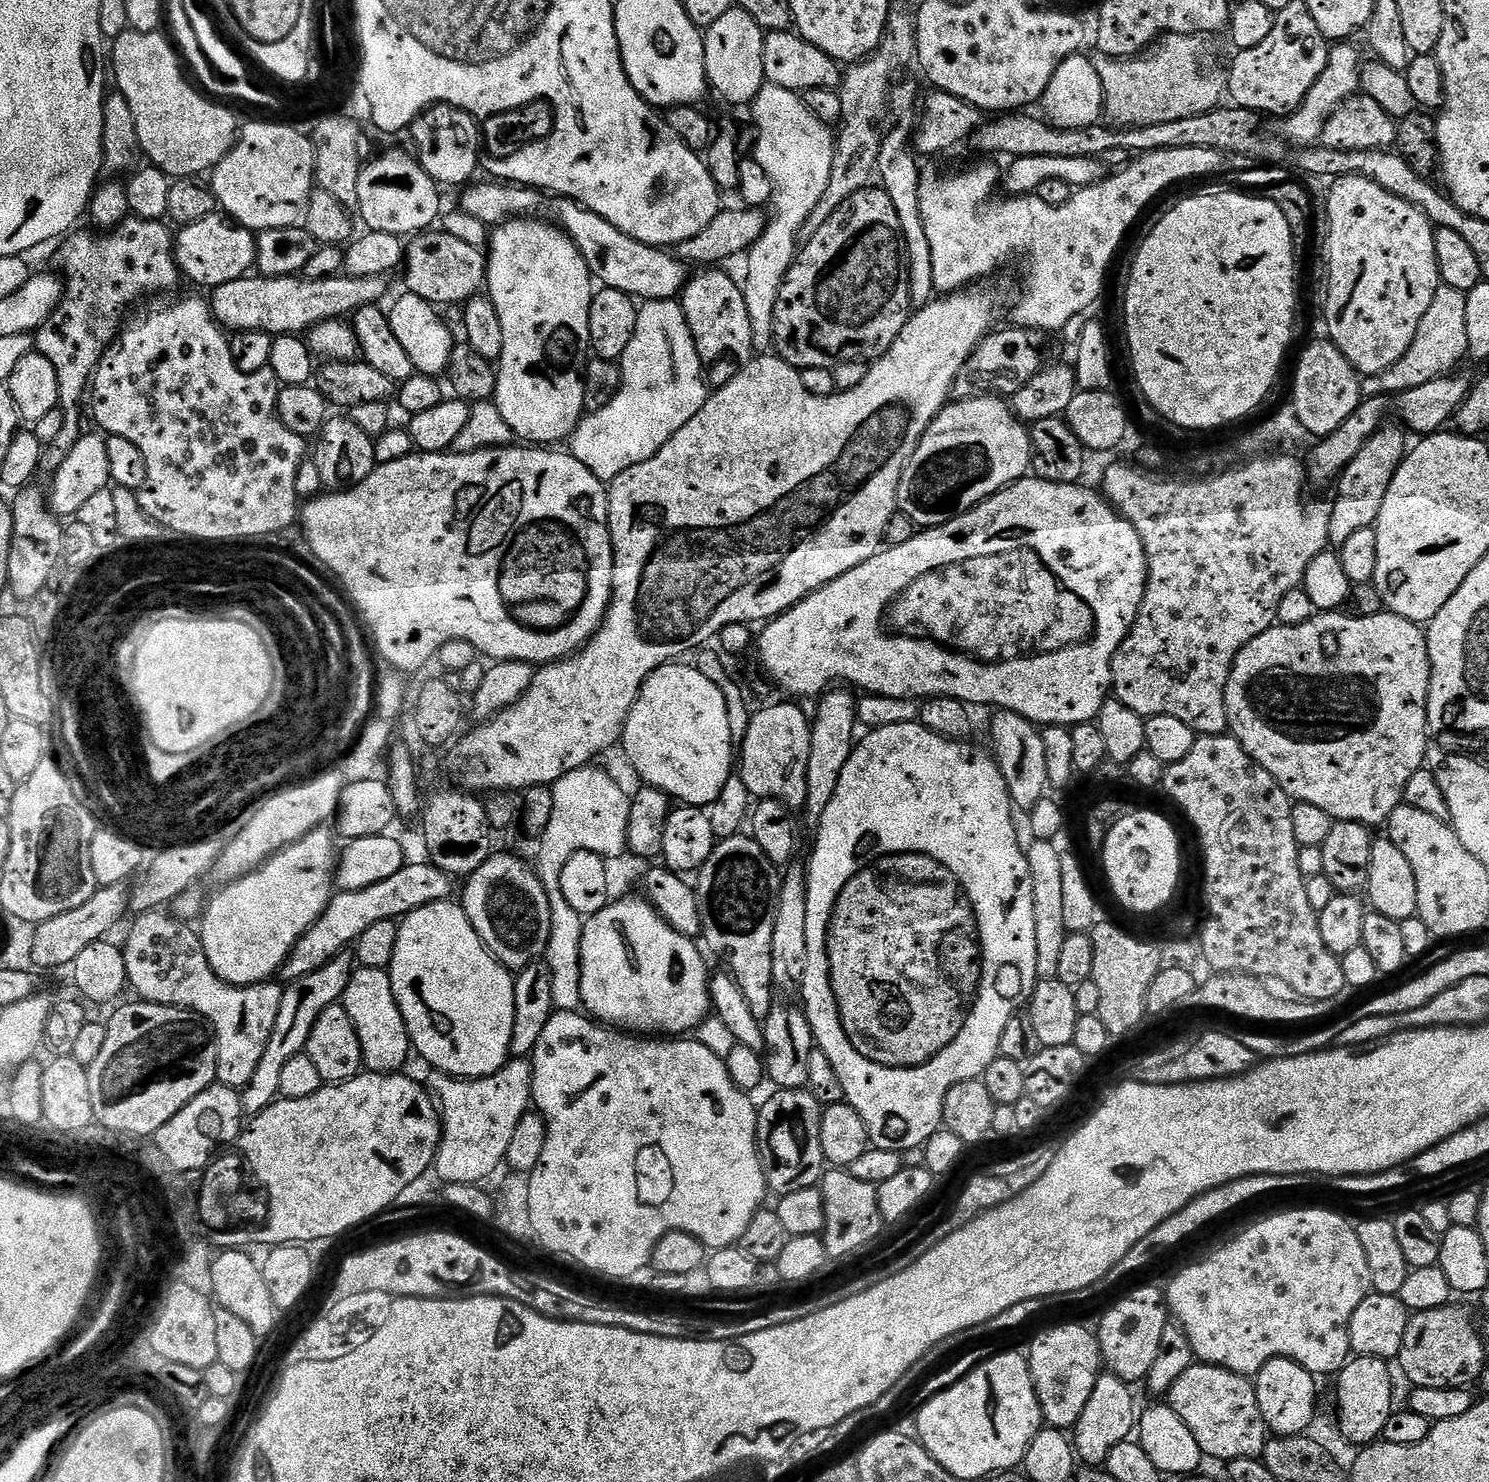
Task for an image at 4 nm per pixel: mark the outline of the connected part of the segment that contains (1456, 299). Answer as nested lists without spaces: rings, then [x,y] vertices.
[[[1441,284],[1430,302],[1430,310],[1422,317],[1418,334],[1410,342],[1410,350],[1390,366],[1381,376],[1370,376],[1363,381],[1362,392],[1365,397],[1386,396],[1414,390],[1414,386],[1426,386],[1440,376],[1447,376],[1460,359],[1468,356],[1468,339],[1466,338],[1466,294]]]

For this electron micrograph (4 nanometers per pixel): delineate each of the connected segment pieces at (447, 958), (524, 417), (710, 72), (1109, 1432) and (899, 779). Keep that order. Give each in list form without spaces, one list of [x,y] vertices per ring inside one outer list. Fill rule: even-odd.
[[[451,899],[439,900],[433,904],[422,906],[414,910],[408,916],[399,921],[398,946],[394,946],[394,958],[390,965],[390,975],[394,986],[394,998],[398,1002],[398,1010],[402,1010],[402,1018],[406,1022],[406,1030],[411,1047],[424,1060],[429,1060],[433,1069],[444,1072],[448,1076],[457,1078],[475,1078],[478,1076],[489,1076],[500,1068],[503,1068],[510,1059],[509,1052],[511,1034],[514,1031],[514,988],[515,979],[513,973],[504,965],[500,964],[489,952],[487,946],[478,938],[474,926],[470,926],[470,918],[466,918],[463,907],[459,903],[452,904]]]
[[[513,218],[505,220],[495,229],[492,241],[486,247],[486,295],[494,302],[494,310],[498,310],[498,318],[502,321],[502,354],[496,368],[496,394],[494,403],[498,410],[502,410],[502,418],[506,418],[506,426],[510,426],[513,437],[522,439],[532,446],[556,446],[559,440],[567,441],[576,427],[580,425],[584,411],[584,370],[590,359],[590,306],[594,295],[594,277],[586,266],[586,258],[574,246],[574,242],[564,229],[547,219],[541,218]]]
[[[734,6],[704,32],[706,74],[713,93],[717,92],[728,104],[751,105],[766,83],[762,66],[764,29],[754,22],[746,9]]]
[[[1105,1371],[1098,1378],[1094,1394],[1090,1394],[1090,1402],[1086,1402],[1086,1410],[1082,1410],[1082,1418],[1078,1418],[1074,1429],[1074,1451],[1083,1463],[1085,1460],[1085,1465],[1107,1465],[1110,1450],[1137,1431],[1138,1407],[1132,1392],[1126,1381],[1110,1371]]]
[[[913,722],[913,723],[911,723],[911,724],[899,724],[899,725],[898,725],[898,726],[882,726],[882,727],[881,727],[881,728],[874,728],[874,729],[871,729],[871,731],[869,731],[869,732],[868,732],[868,733],[867,733],[867,734],[864,734],[864,735],[861,735],[861,736],[860,736],[860,737],[859,737],[859,739],[857,739],[857,740],[856,740],[856,741],[855,741],[855,744],[854,744],[854,747],[853,747],[853,750],[852,750],[852,753],[851,753],[851,754],[850,754],[850,758],[849,758],[849,759],[848,759],[848,761],[847,761],[847,762],[846,762],[846,766],[842,766],[842,778],[838,778],[838,790],[834,790],[834,798],[830,798],[830,806],[826,806],[826,814],[822,814],[822,818],[821,818],[821,819],[820,819],[820,824],[819,824],[819,825],[818,825],[818,826],[817,826],[817,827],[816,827],[816,829],[815,829],[815,830],[814,830],[814,836],[816,836],[816,849],[814,849],[814,850],[813,850],[813,852],[812,852],[812,861],[810,861],[810,862],[809,862],[809,864],[806,864],[806,871],[807,871],[807,873],[808,873],[808,881],[807,881],[807,882],[806,882],[806,962],[807,962],[807,963],[808,963],[808,965],[807,965],[807,966],[806,966],[806,978],[802,978],[802,986],[801,986],[801,987],[800,987],[800,994],[799,994],[799,999],[800,999],[800,1000],[801,1000],[801,1001],[802,1001],[802,1007],[803,1007],[803,1010],[804,1010],[804,1013],[805,1013],[805,1014],[806,1014],[806,1018],[807,1018],[807,1019],[808,1019],[808,1021],[809,1021],[809,1022],[810,1022],[810,1030],[811,1030],[811,1031],[812,1031],[812,1038],[813,1038],[813,1041],[814,1041],[814,1044],[815,1044],[815,1047],[818,1047],[818,1048],[820,1048],[820,1049],[821,1049],[821,1050],[822,1050],[822,1054],[826,1054],[826,1058],[830,1058],[830,1066],[834,1066],[834,1074],[838,1074],[838,1082],[842,1082],[842,1090],[843,1090],[843,1091],[844,1091],[844,1100],[845,1100],[845,1101],[846,1101],[846,1103],[847,1103],[847,1104],[849,1104],[849,1105],[850,1105],[850,1106],[854,1106],[854,1110],[858,1110],[858,1114],[862,1114],[862,1122],[866,1122],[866,1130],[867,1130],[867,1131],[868,1131],[868,1138],[869,1138],[869,1141],[870,1141],[870,1144],[871,1144],[871,1147],[873,1147],[873,1148],[881,1148],[881,1149],[882,1149],[882,1150],[886,1150],[886,1151],[896,1151],[896,1152],[901,1152],[901,1153],[903,1153],[903,1154],[909,1154],[909,1152],[912,1152],[912,1151],[914,1151],[914,1150],[915,1150],[915,1148],[916,1148],[916,1151],[917,1151],[917,1150],[920,1150],[920,1149],[923,1149],[923,1147],[924,1147],[924,1144],[925,1144],[925,1143],[926,1143],[926,1142],[927,1142],[927,1141],[928,1141],[928,1140],[929,1140],[929,1139],[930,1139],[930,1138],[931,1138],[931,1137],[932,1137],[932,1135],[933,1135],[933,1134],[935,1134],[935,1132],[938,1132],[938,1131],[941,1131],[941,1128],[942,1128],[942,1125],[943,1125],[943,1123],[944,1123],[944,1103],[945,1103],[945,1102],[946,1102],[946,1094],[947,1094],[947,1093],[948,1093],[948,1091],[949,1091],[949,1090],[950,1090],[950,1086],[954,1086],[954,1085],[955,1085],[955,1084],[957,1084],[957,1083],[958,1083],[958,1082],[966,1082],[966,1081],[967,1081],[967,1080],[978,1080],[978,1079],[981,1079],[981,1077],[983,1077],[983,1074],[984,1074],[984,1071],[985,1071],[985,1070],[986,1070],[986,1066],[990,1066],[990,1062],[994,1062],[994,1061],[995,1061],[995,1060],[996,1060],[996,1057],[997,1057],[997,1056],[999,1056],[999,1055],[1000,1055],[1000,1043],[1001,1043],[1001,1042],[1002,1042],[1002,1033],[1003,1033],[1003,1032],[1004,1032],[1004,1031],[1005,1031],[1005,1030],[1006,1030],[1006,1026],[1007,1026],[1007,1025],[1008,1025],[1008,1023],[1009,1023],[1009,1022],[1010,1022],[1010,1018],[1014,1018],[1014,1017],[1015,1017],[1015,1016],[1016,1016],[1016,1015],[1018,1015],[1018,1013],[1019,1013],[1019,1012],[1020,1012],[1020,1011],[1021,1011],[1021,1009],[1023,1009],[1023,1008],[1024,1008],[1024,1007],[1025,1007],[1025,1005],[1027,1005],[1027,1003],[1028,1003],[1028,1001],[1029,1001],[1029,1000],[1031,1000],[1031,998],[1032,998],[1032,992],[1033,992],[1033,991],[1034,991],[1034,990],[1035,990],[1035,989],[1036,989],[1036,981],[1037,981],[1037,979],[1038,979],[1038,977],[1037,977],[1037,974],[1036,974],[1036,971],[1037,971],[1037,970],[1038,970],[1038,945],[1037,945],[1037,944],[1036,944],[1036,940],[1035,940],[1035,935],[1034,935],[1034,886],[1033,886],[1033,885],[1032,885],[1032,883],[1031,883],[1031,882],[1030,882],[1030,862],[1029,862],[1029,861],[1028,861],[1028,853],[1027,853],[1027,851],[1026,851],[1026,848],[1025,848],[1025,845],[1024,845],[1024,844],[1023,844],[1023,843],[1022,843],[1022,844],[1021,844],[1021,845],[1020,845],[1020,836],[1019,836],[1019,834],[1018,834],[1018,833],[1016,833],[1016,820],[1015,820],[1015,818],[1014,818],[1014,817],[1012,817],[1012,815],[1014,815],[1014,809],[1013,809],[1013,807],[1012,807],[1012,799],[1011,799],[1011,798],[1010,798],[1010,794],[1009,794],[1009,793],[1008,793],[1008,787],[1007,787],[1007,786],[1006,786],[1006,778],[1002,778],[1002,770],[1001,770],[1001,769],[1000,769],[1000,767],[998,767],[998,765],[996,765],[996,758],[995,758],[995,755],[993,755],[993,753],[992,753],[992,752],[991,752],[991,751],[988,751],[988,750],[985,750],[985,752],[983,752],[983,750],[982,750],[982,749],[980,749],[980,748],[975,748],[975,746],[974,746],[974,745],[972,745],[972,744],[968,744],[968,743],[972,743],[972,742],[965,742],[965,741],[964,741],[964,740],[949,740],[949,739],[948,739],[948,737],[946,737],[946,736],[939,736],[939,735],[938,735],[938,733],[936,733],[936,732],[932,732],[932,731],[930,731],[930,730],[929,730],[929,729],[928,729],[928,728],[925,728],[925,727],[924,727],[924,725],[923,725],[923,724],[921,724],[921,723],[919,723],[919,722]]]

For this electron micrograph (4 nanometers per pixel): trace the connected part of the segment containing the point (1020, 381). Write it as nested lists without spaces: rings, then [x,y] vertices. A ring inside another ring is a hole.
[[[1007,327],[1001,332],[989,332],[984,341],[976,347],[974,354],[970,354],[966,366],[958,370],[958,378],[952,387],[953,401],[970,400],[974,396],[985,394],[1011,398],[1053,359],[1052,348],[1048,345],[1049,337],[1045,333],[1036,332],[1032,328]]]

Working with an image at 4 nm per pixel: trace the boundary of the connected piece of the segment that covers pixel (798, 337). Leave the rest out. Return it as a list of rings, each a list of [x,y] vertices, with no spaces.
[[[869,186],[858,190],[850,198],[846,198],[846,202],[842,202],[842,206],[838,206],[838,210],[834,210],[834,214],[830,214],[830,218],[826,218],[826,222],[822,222],[822,226],[818,226],[816,233],[807,237],[797,251],[796,261],[789,266],[786,278],[782,282],[782,290],[778,294],[778,306],[774,306],[774,326],[772,327],[774,352],[787,364],[792,364],[801,370],[806,368],[833,369],[842,362],[858,362],[859,360],[875,362],[887,354],[890,346],[894,346],[898,334],[902,334],[902,326],[906,326],[912,311],[906,238],[902,234],[902,222],[898,222],[898,214],[894,210],[894,202],[890,202],[890,194],[886,194],[883,187]]]

